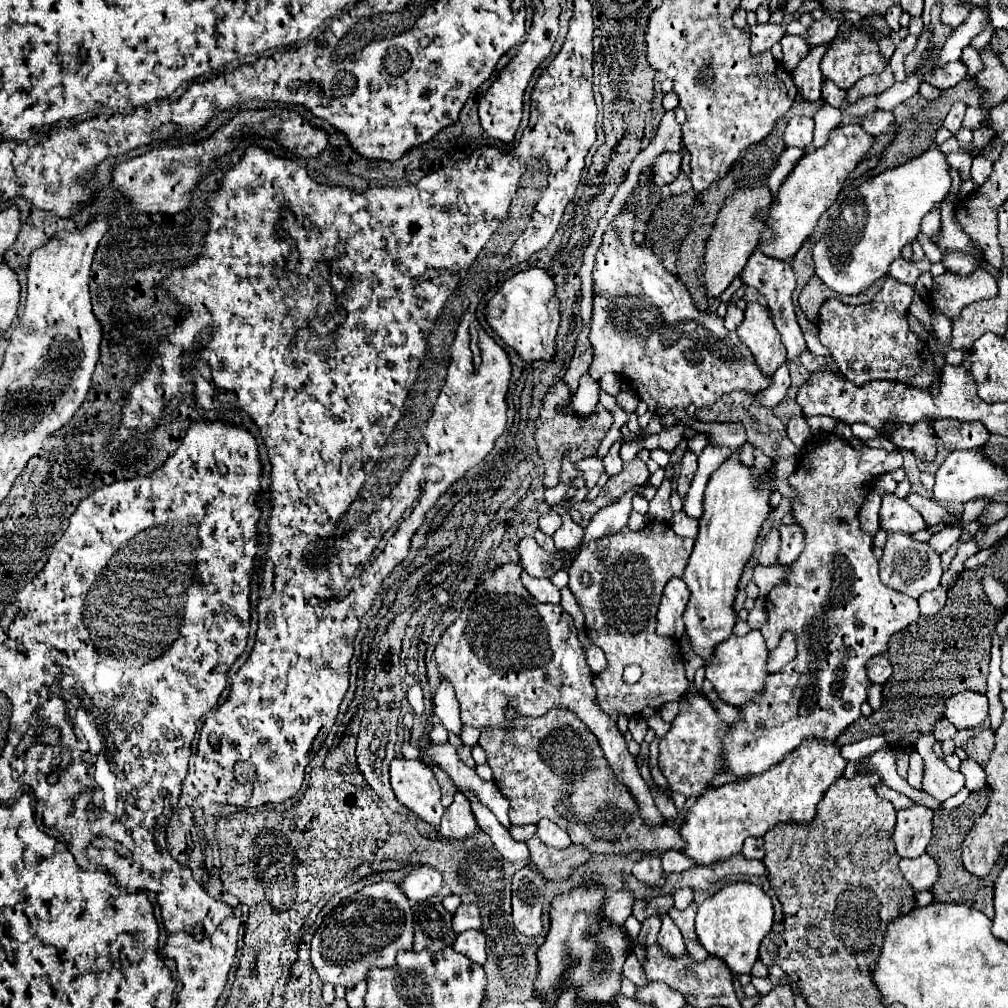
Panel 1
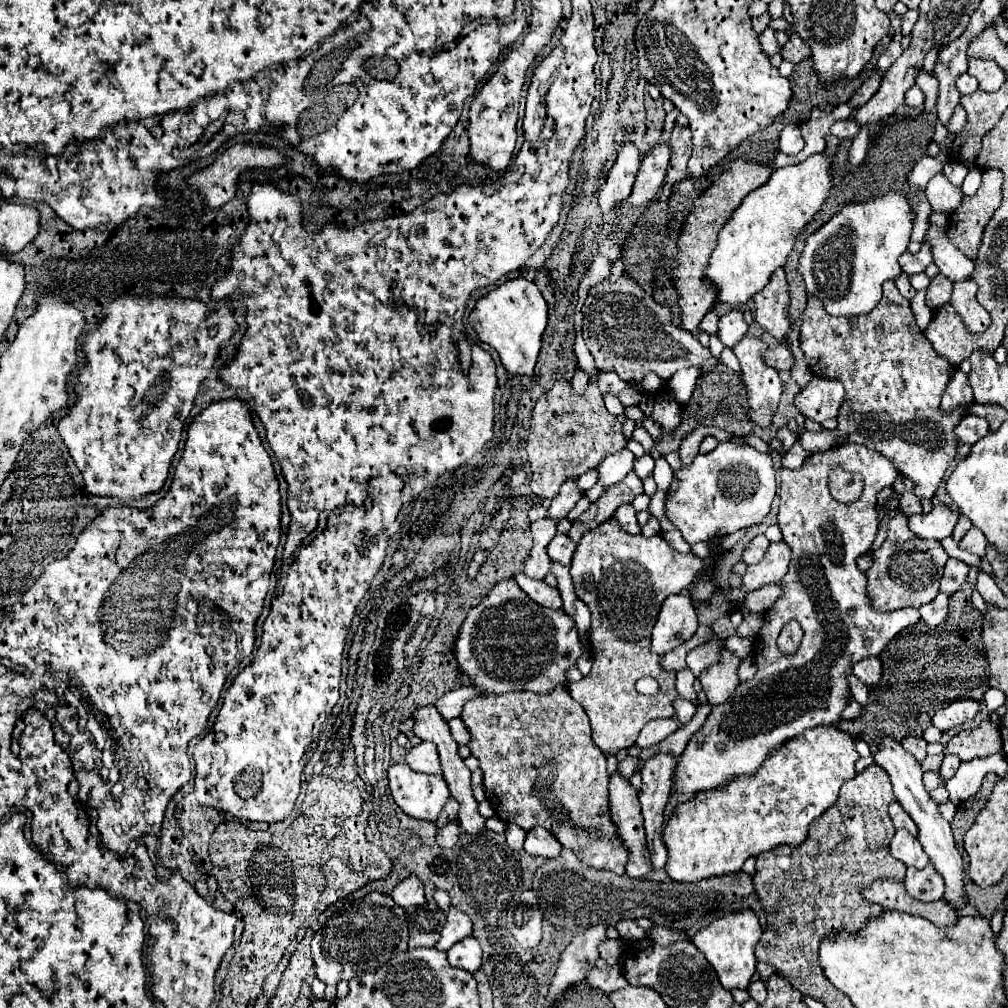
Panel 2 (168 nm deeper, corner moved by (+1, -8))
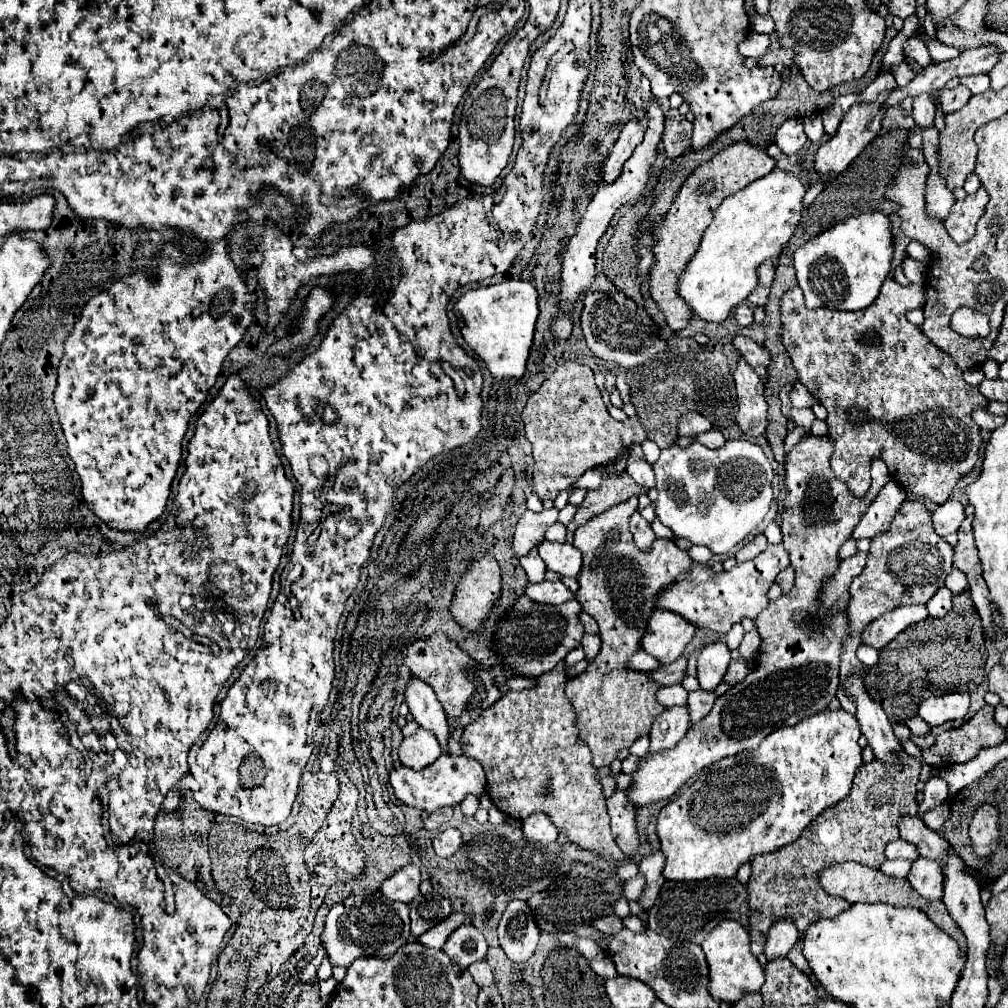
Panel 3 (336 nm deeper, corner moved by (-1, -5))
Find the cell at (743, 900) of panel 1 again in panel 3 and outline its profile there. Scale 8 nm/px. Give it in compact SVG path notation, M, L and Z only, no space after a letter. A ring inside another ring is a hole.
M722 921L716 929L708 933L702 943L702 951L708 961L708 991L716 1001L736 1003L746 993L756 993L764 985L764 969L750 951L750 935L738 921Z

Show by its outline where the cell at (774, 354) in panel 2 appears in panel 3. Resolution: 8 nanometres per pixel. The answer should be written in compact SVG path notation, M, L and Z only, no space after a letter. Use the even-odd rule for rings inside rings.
M742 335L734 337L734 339L732 339L732 345L738 349L738 353L740 353L744 359L748 359L748 365L752 365L752 367L768 367L768 363L770 363L770 353L764 351L766 347L758 345L758 343L754 343L752 339L742 337Z

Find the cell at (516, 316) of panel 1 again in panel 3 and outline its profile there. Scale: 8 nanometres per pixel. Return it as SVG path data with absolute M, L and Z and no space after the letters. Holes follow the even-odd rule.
M506 279L498 285L466 291L456 303L460 333L474 353L486 363L492 377L520 379L526 371L526 361L538 319L538 293L532 283L522 279Z

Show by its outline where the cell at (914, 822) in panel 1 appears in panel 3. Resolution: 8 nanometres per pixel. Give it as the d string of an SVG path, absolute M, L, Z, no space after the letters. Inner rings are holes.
M894 839L886 845L886 859L908 859L908 861L916 861L918 859L918 851L912 843L904 841L904 839Z

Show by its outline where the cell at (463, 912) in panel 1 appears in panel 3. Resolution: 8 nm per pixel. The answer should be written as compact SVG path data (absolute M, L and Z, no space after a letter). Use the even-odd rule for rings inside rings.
M452 913L450 917L446 917L444 921L440 921L440 925L434 925L432 929L428 929L428 933L424 933L424 937L418 937L416 941L422 943L422 945L426 945L426 947L442 949L442 945L450 937L450 933L456 927L460 927L462 923L466 923L466 915L464 913Z

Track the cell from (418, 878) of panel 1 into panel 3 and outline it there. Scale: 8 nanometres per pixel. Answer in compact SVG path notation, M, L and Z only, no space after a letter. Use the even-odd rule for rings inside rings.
M406 865L404 869L400 869L392 877L388 877L382 883L380 891L390 901L410 903L416 897L416 893L420 893L418 885L420 885L420 869L416 865Z

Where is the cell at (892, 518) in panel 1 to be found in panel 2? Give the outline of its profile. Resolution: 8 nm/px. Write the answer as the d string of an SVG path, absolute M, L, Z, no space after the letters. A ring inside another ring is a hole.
M934 500L934 510L930 514L910 514L906 516L910 530L918 538L926 540L942 540L946 536L952 536L954 526L958 522L958 514Z

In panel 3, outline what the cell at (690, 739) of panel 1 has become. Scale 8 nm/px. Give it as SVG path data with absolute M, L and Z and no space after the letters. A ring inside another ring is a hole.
M682 685L660 687L656 691L656 701L658 703L678 703L678 705L684 705L686 699L688 699L688 691Z

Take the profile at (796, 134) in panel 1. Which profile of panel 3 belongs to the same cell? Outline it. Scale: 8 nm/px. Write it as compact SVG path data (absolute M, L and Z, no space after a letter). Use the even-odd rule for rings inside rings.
M788 119L788 121L784 121L778 127L778 131L774 135L774 141L776 141L776 145L786 155L798 153L802 149L802 145L806 143L806 133L802 129L802 121L800 119Z

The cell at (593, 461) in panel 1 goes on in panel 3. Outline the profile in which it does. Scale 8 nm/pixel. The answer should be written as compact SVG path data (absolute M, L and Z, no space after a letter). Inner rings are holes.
M544 509L540 515L534 515L532 511L526 511L516 527L514 527L514 537L512 537L512 549L516 557L528 555L532 549L536 549L544 541L544 531L556 523L558 519L558 509Z

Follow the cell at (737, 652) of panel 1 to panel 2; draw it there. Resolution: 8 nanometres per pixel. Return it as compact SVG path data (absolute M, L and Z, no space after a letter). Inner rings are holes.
M724 648L718 656L718 662L712 664L700 676L700 682L704 686L708 702L712 706L724 704L730 698L730 694L734 692L734 688L738 688L738 684L742 684L742 680L738 678L740 664L742 664L742 658L738 654L734 654L732 650Z

